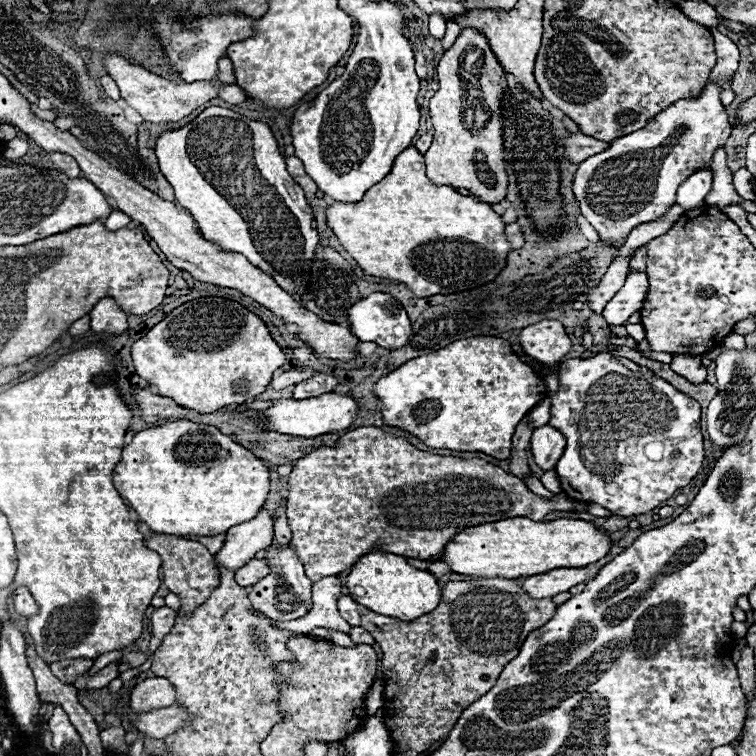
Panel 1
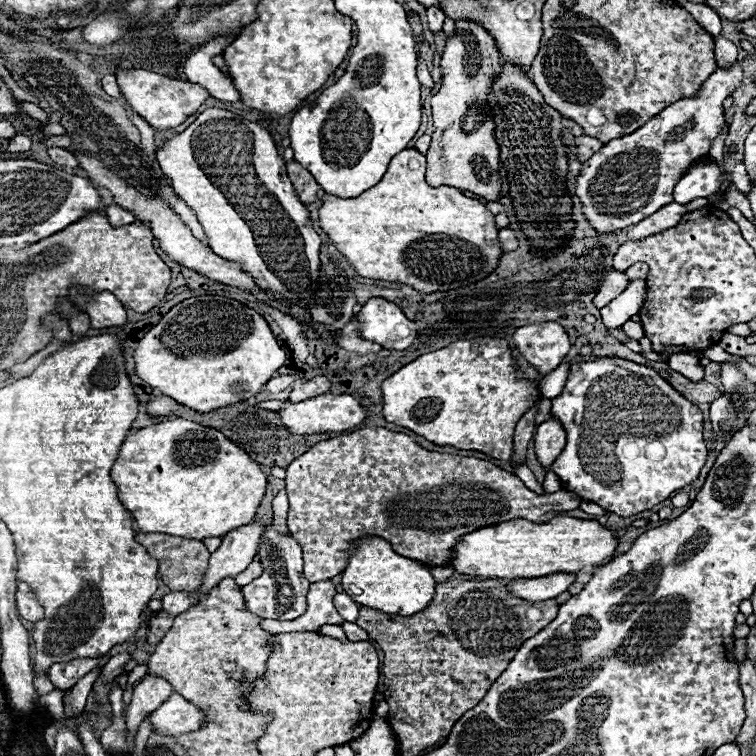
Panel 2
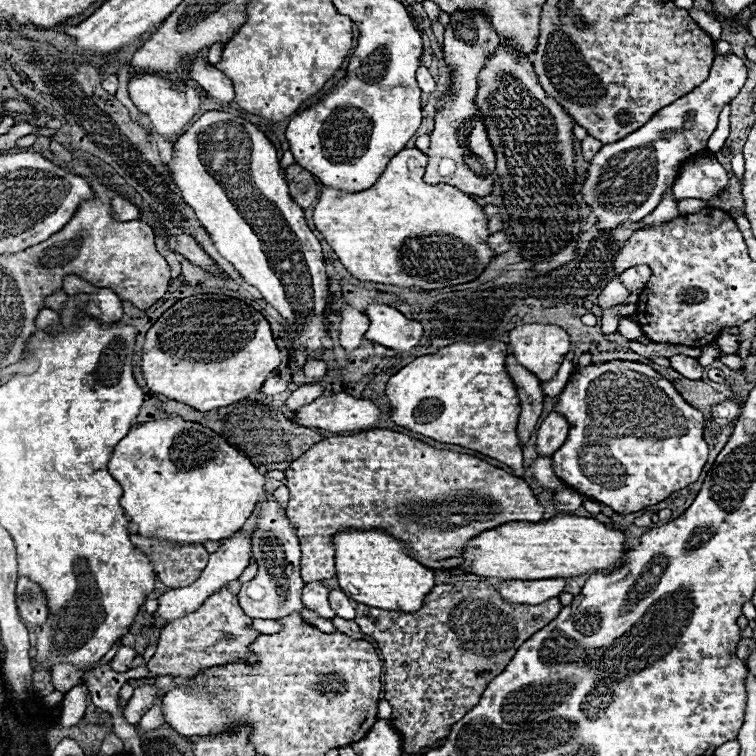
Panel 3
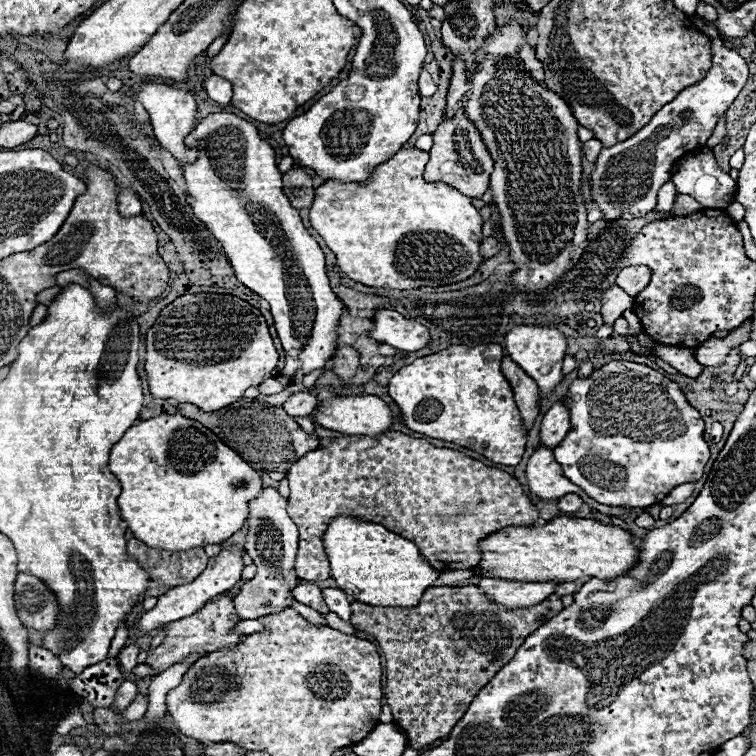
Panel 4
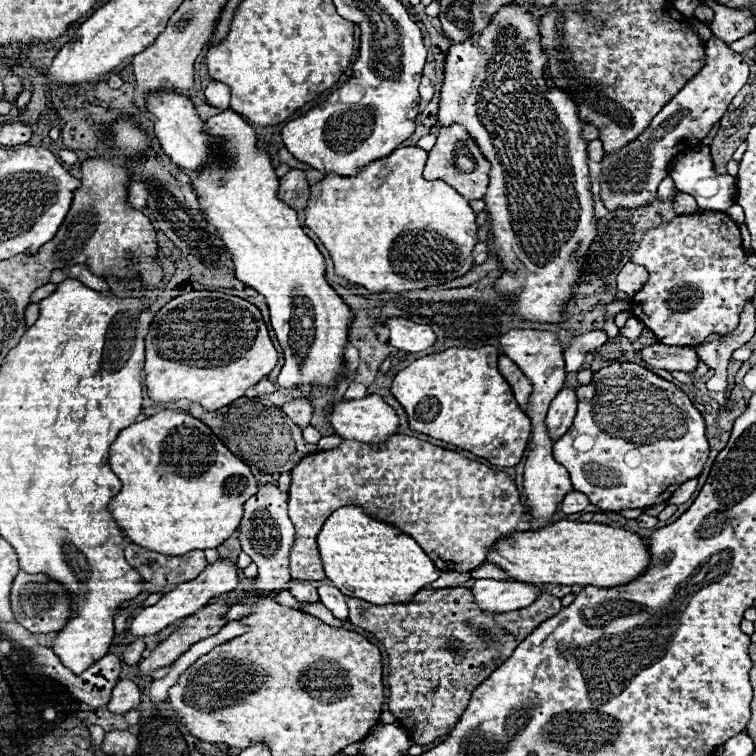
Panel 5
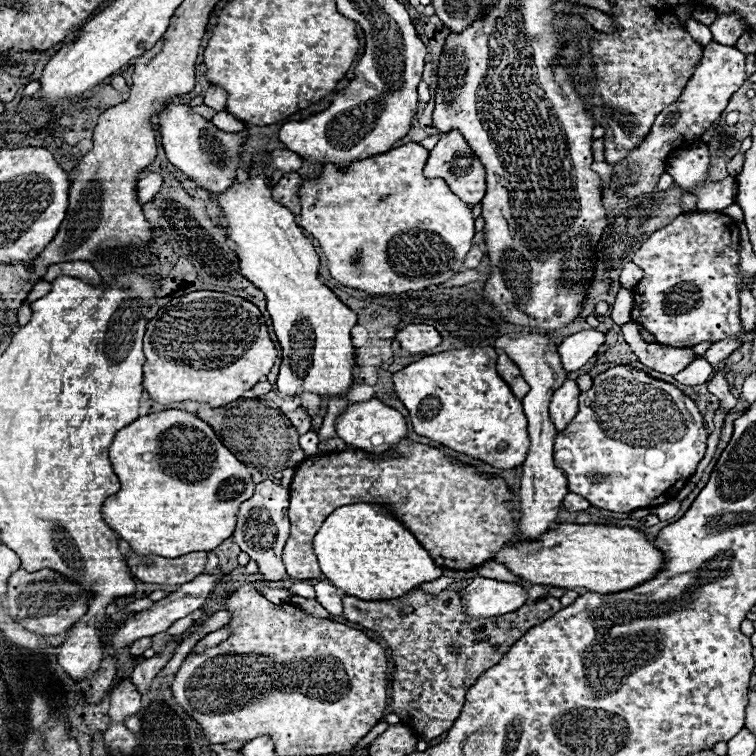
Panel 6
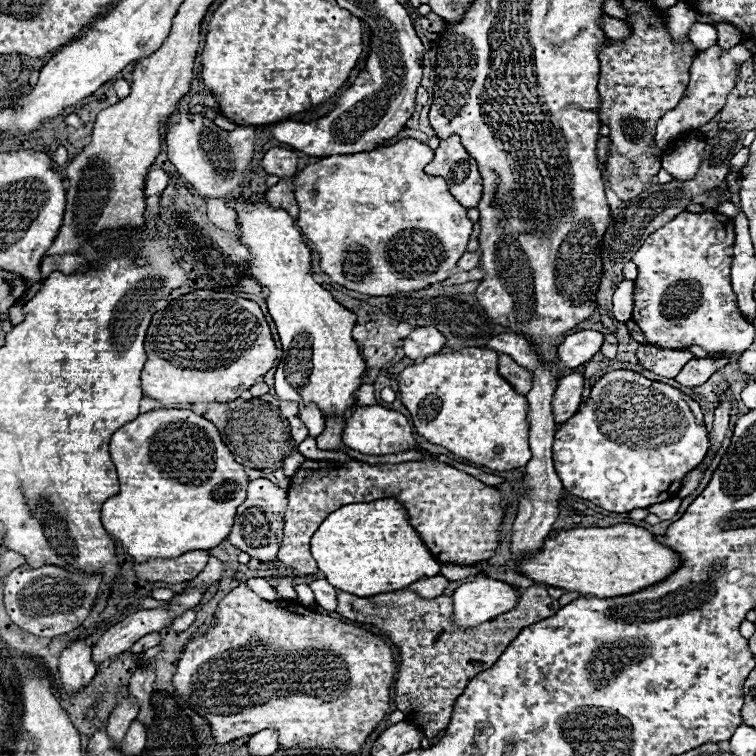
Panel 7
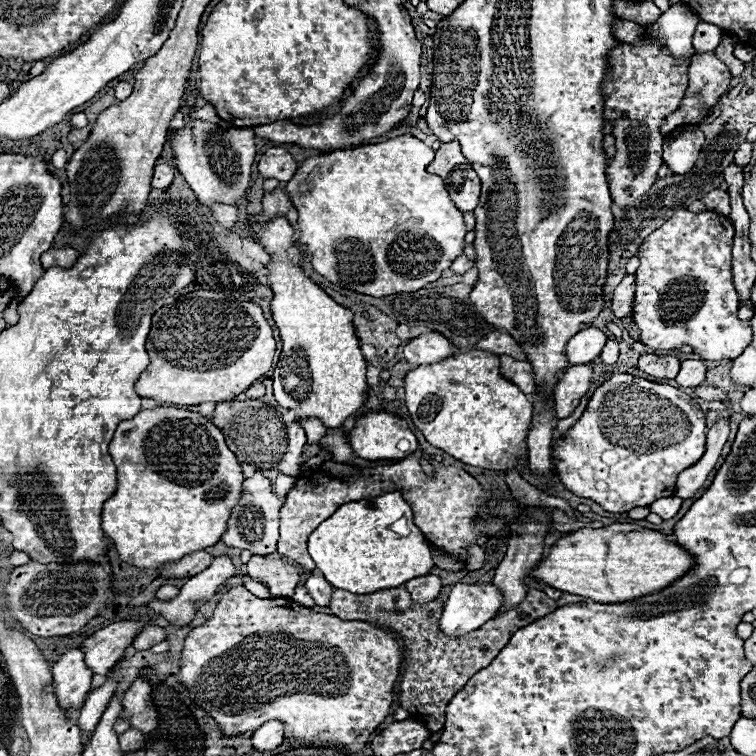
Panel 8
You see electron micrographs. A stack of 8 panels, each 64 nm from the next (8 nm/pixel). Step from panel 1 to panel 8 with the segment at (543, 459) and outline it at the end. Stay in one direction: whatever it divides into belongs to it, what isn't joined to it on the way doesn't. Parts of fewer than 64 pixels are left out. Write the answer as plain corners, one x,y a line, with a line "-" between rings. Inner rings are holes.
590,364
570,366
564,372
562,380
554,388
554,408
558,418
568,418
574,412
574,408
590,390
592,380
594,380
594,370

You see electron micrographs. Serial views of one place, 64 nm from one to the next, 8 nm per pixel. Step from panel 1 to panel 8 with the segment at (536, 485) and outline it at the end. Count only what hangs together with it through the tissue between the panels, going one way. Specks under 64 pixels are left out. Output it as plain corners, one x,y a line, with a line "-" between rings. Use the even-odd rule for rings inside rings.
470,350
466,354
452,356
442,364
418,366
406,374
404,390
404,402
414,426
434,448
444,450
456,460
488,470
510,470
514,468
518,458
528,452
526,434
530,430
534,408
528,396
500,374
500,360
496,354

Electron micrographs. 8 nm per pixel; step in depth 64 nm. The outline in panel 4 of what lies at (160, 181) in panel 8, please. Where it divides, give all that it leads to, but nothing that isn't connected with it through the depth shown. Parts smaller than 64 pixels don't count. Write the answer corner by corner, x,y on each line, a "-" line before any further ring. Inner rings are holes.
126,188
118,196
118,210
122,216
136,216
142,212
142,200
134,188

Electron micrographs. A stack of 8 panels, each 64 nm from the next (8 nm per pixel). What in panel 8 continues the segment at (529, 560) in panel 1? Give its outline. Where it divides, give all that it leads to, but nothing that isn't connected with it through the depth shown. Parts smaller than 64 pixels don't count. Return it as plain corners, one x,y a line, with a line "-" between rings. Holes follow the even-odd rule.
610,524
606,528
580,528
556,540
532,576
566,594
590,598
600,604
620,604
662,592
694,566
694,556
662,532
636,524

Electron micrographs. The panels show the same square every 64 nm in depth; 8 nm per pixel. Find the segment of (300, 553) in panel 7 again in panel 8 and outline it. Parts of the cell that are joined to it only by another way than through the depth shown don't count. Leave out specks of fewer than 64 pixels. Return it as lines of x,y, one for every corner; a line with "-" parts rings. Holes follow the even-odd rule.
408,458
400,460
392,466
376,466
376,468
364,468
360,476
338,480
322,470
302,472
294,484
294,488
288,492
284,506
280,508
280,538
278,538
278,552
300,564
304,570
312,572
316,566
310,560
310,554
306,552
306,540
314,528
338,504
344,504
346,500
362,500
366,496
380,496
380,492
392,492
400,490
402,496
408,500
408,504
414,510
414,524
424,532
424,536
440,550
448,552
450,556
464,560
468,544
486,544
486,536
482,530
474,524
474,520
480,514
480,508
488,502
488,494
482,490
482,486
463,469
453,466
444,466
435,469
432,476
426,476
420,468
420,462
414,462

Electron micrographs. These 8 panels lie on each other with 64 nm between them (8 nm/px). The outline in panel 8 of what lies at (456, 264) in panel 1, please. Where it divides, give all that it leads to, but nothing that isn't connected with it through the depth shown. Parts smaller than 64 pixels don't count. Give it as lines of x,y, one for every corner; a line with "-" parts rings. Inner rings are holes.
402,134
398,138
390,138
390,140
376,142
376,144
362,144
358,148
350,148
350,150
322,152
322,154
306,158
296,168
296,174
286,182
284,188
286,188
288,198
292,200
292,204
298,210
298,226
296,226
298,228
298,244
310,256
312,268
320,276
330,280
332,284
338,284
346,290
354,290
354,292
368,294
368,296
374,296
374,298
392,296
392,294
398,294
398,292
414,292
414,290
424,288
426,284
438,280
440,274
462,254
462,240
464,240
466,228
464,228
462,212
450,200
450,196
446,192
446,186
442,184
442,178
426,172
426,164
430,164
432,160
434,160
434,150
430,146
426,146
422,140
418,140
410,134

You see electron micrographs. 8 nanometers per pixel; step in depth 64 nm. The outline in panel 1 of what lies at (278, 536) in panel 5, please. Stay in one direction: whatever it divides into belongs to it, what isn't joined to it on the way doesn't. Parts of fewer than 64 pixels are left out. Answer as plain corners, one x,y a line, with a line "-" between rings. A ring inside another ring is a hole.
272,542
266,548
266,562
270,566
270,574
248,588
248,598
252,602
252,608
256,612
260,612
262,616
270,618
270,620
296,620
296,618
302,618
310,610
312,580
308,580
304,576
304,566
298,560
296,550
290,544
278,546
276,542

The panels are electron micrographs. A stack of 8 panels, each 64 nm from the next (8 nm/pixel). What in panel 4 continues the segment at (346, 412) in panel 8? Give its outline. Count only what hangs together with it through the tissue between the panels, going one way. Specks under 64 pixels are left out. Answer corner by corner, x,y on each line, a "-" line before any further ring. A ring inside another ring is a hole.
230,112
208,114
198,124
198,128
194,128
190,140
186,142
194,144
196,140
202,140
202,144
198,146
202,148
202,152
198,152
198,164
182,166
186,190
190,196
196,198
196,202
192,204
194,214
206,224
206,228
224,248
236,272
236,278
270,304
274,326
286,352
286,366
280,376
290,382
298,374
306,376
314,370
326,370
338,346
338,322
344,304
336,298
328,284
324,252
304,228
298,210
282,194
282,174
276,168
276,154
272,146
260,138
258,130
250,122

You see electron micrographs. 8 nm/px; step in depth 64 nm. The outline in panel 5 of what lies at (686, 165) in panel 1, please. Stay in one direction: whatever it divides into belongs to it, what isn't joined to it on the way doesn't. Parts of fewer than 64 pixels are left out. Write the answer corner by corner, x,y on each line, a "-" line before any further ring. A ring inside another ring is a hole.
720,38
706,42
706,64
690,80
658,116
654,116
650,128
630,142
626,148
604,156
602,174
596,178
596,192
608,210
616,208
640,208
656,196
658,184
668,176
668,164
678,154
702,142
712,126
726,114
730,100
740,92
748,80
748,64
738,52
728,48

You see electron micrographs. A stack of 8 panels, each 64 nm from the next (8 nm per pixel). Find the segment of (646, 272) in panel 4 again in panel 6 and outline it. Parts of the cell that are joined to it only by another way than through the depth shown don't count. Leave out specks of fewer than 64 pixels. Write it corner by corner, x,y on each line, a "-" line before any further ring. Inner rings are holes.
628,262
628,264
624,266
622,274
620,274
620,284
622,284
624,288
634,288
634,286
640,282
640,278
642,278
642,270
640,270
636,264

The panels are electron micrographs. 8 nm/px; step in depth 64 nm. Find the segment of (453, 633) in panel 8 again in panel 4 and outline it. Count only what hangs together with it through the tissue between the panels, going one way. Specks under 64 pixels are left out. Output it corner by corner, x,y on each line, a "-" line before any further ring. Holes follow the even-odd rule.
482,576
478,588
484,592
486,598
504,606
504,608
528,608
534,606
546,596
554,594
554,582
514,582
502,578
486,578

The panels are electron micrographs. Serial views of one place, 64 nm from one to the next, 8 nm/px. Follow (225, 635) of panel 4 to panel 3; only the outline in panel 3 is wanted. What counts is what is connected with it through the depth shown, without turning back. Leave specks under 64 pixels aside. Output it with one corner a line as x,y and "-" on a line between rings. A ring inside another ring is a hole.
222,588
222,592
210,596
210,600
206,600
206,604
202,604
196,612
178,618
162,628
156,652
148,660
148,670
154,676
172,674
178,680
178,686
184,686
190,676
214,664
228,664
232,658
254,660
248,654
248,646
254,642
254,636
258,636
258,632
248,628
250,622
252,618
248,618
238,606
236,594
228,592
228,588

